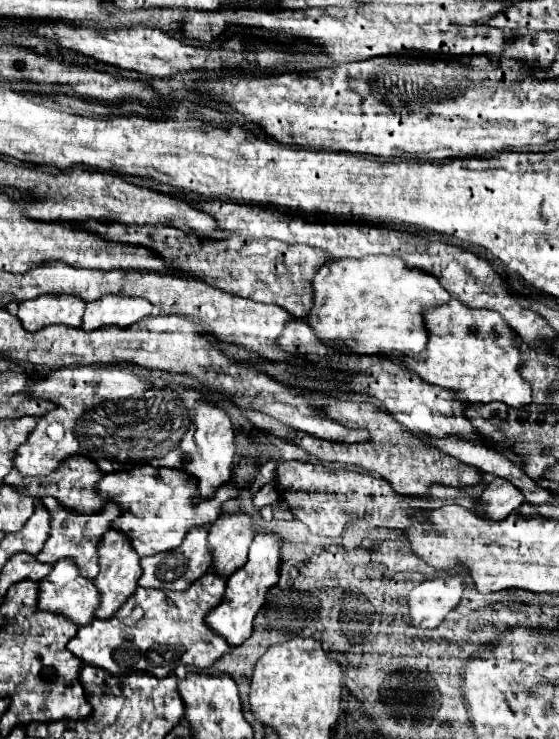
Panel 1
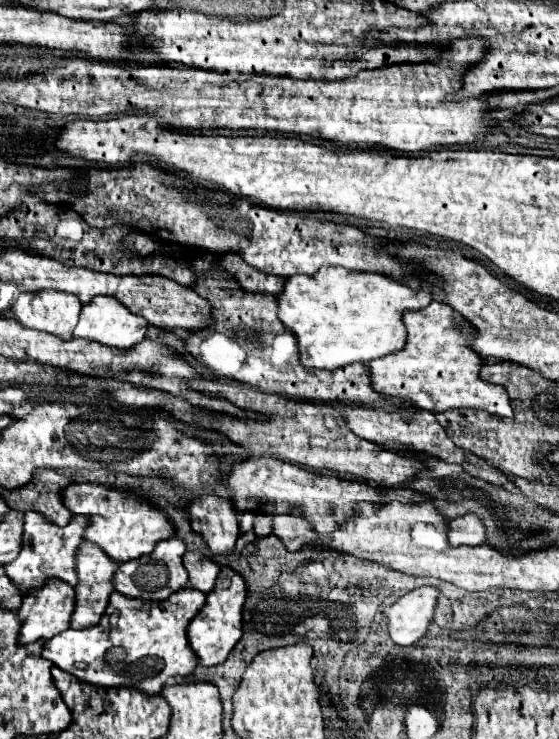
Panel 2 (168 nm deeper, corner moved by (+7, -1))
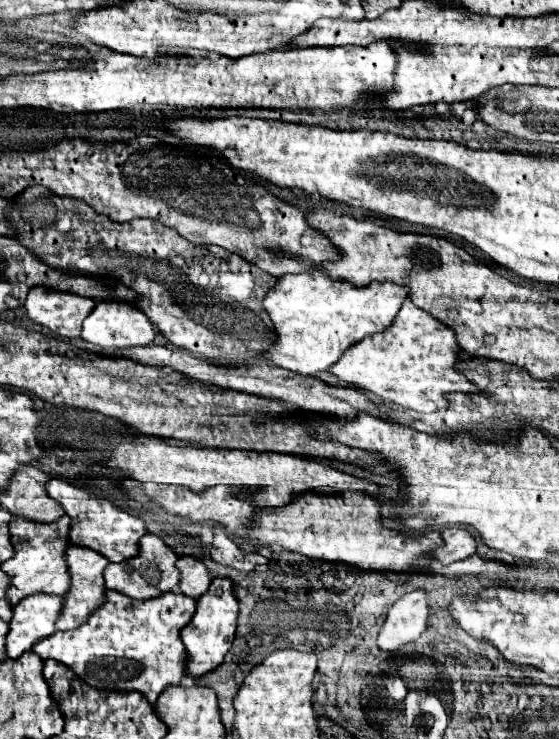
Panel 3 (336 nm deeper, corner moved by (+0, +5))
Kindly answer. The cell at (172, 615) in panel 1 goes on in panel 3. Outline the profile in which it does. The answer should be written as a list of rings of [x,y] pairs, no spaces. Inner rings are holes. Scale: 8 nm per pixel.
[[[107,590],[107,604],[91,614],[91,618],[75,630],[55,632],[49,638],[37,642],[33,652],[43,656],[43,660],[53,658],[69,666],[81,680],[91,684],[97,690],[119,690],[119,692],[141,692],[151,704],[159,698],[165,686],[181,684],[181,678],[187,670],[187,650],[181,640],[181,630],[187,626],[195,614],[195,600],[183,596],[181,592],[165,592],[163,596],[151,600],[131,600],[121,592]]]

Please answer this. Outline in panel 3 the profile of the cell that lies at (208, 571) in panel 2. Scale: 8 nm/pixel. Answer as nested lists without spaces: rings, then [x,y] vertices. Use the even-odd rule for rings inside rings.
[[[181,556],[177,560],[177,568],[181,570],[181,582],[179,588],[183,594],[191,596],[191,598],[199,598],[207,592],[207,588],[211,586],[211,572],[205,568],[203,560],[195,558],[195,556]]]

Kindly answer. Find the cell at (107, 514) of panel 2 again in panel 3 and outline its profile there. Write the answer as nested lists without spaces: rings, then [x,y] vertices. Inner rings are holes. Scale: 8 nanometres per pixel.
[[[53,478],[51,484],[47,484],[47,494],[53,496],[65,508],[67,516],[71,516],[71,532],[69,532],[71,544],[97,550],[103,556],[107,556],[109,562],[123,562],[139,554],[139,538],[147,534],[145,522],[141,518],[127,514],[125,510],[121,510],[119,506],[115,506],[105,498],[97,498],[85,486],[77,486],[59,478]]]

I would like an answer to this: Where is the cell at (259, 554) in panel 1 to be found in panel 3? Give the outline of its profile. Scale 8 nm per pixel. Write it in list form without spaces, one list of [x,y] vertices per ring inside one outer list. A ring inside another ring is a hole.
[[[213,578],[211,588],[197,600],[193,620],[181,630],[181,638],[187,648],[187,674],[197,678],[215,670],[223,662],[225,654],[229,652],[235,640],[237,616],[239,616],[239,602],[235,600],[233,582],[229,578]]]

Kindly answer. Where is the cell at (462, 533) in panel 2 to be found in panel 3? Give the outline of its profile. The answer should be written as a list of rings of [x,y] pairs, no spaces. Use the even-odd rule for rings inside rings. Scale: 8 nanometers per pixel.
[[[459,528],[459,530],[443,530],[441,532],[443,540],[445,540],[445,546],[443,548],[437,548],[433,552],[435,558],[439,558],[443,564],[451,564],[455,560],[463,560],[471,554],[475,554],[477,550],[477,540],[471,532],[467,532],[465,528]]]

